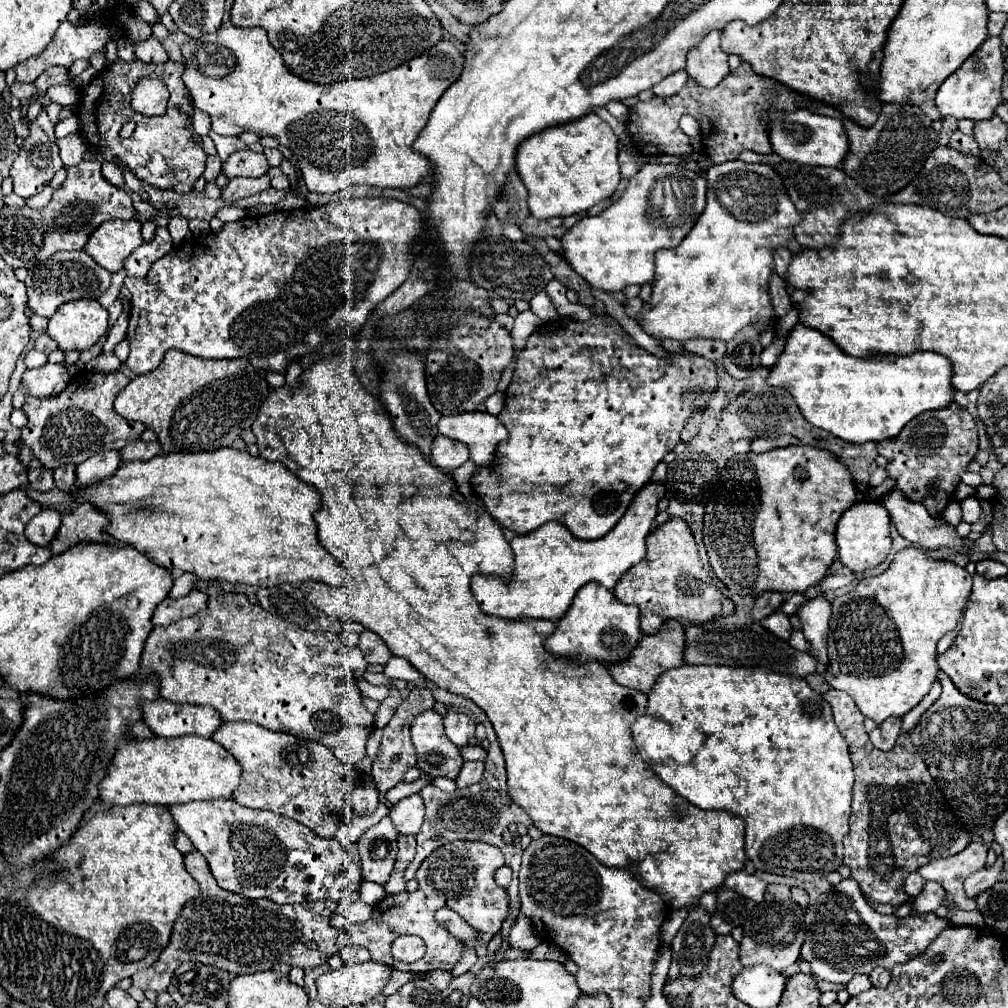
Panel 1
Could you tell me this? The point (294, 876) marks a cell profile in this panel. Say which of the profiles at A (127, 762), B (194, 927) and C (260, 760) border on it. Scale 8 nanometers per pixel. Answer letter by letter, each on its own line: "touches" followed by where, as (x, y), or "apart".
A: touches (199, 800)
B: touches (240, 893)
C: touches (283, 815)

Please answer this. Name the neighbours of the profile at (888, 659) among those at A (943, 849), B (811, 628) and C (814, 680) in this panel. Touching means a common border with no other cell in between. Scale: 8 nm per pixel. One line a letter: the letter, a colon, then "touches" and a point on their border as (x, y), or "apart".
A: touches (851, 699)
B: touches (827, 634)
C: touches (826, 681)

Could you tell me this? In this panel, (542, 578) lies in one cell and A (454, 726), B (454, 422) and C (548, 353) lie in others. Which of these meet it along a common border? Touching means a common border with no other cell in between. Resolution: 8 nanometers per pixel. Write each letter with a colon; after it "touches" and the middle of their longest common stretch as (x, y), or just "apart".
A: apart
B: apart
C: touches (586, 539)

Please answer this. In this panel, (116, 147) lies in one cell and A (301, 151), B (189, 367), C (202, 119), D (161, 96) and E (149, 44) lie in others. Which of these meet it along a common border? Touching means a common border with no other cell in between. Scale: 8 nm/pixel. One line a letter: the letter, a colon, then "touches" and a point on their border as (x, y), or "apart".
A: touches (186, 87)
B: apart
C: touches (193, 126)
D: touches (144, 113)
E: touches (151, 62)

